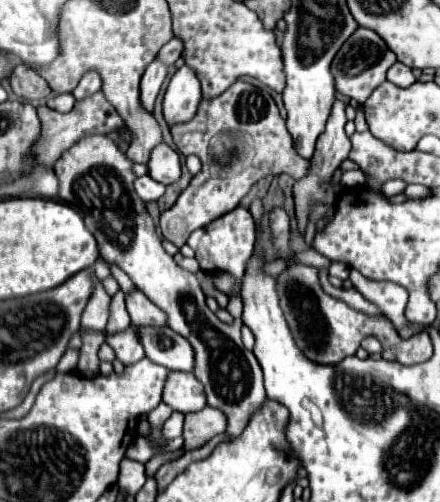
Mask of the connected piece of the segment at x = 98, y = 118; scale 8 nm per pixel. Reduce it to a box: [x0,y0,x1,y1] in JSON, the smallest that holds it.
[33,91,123,167]

